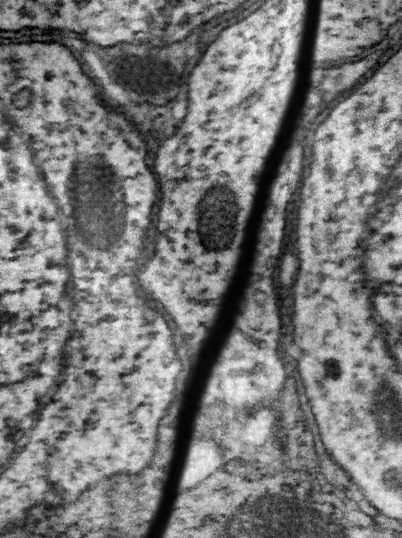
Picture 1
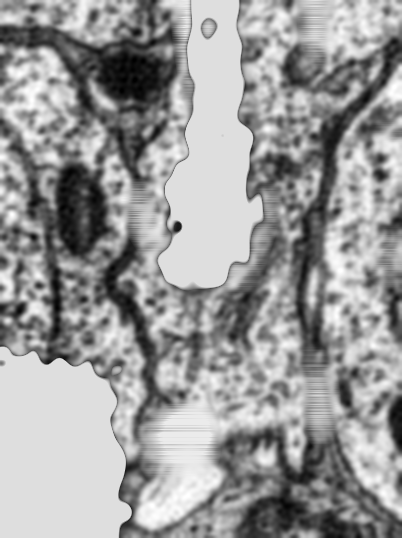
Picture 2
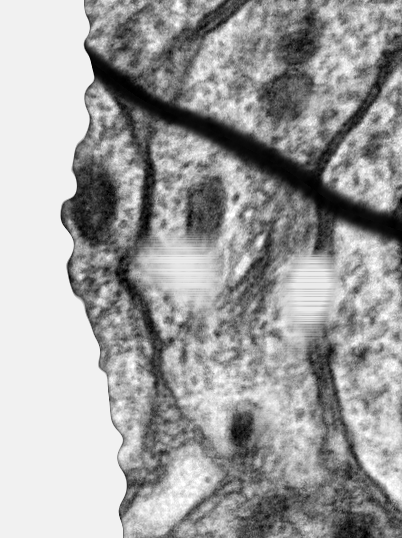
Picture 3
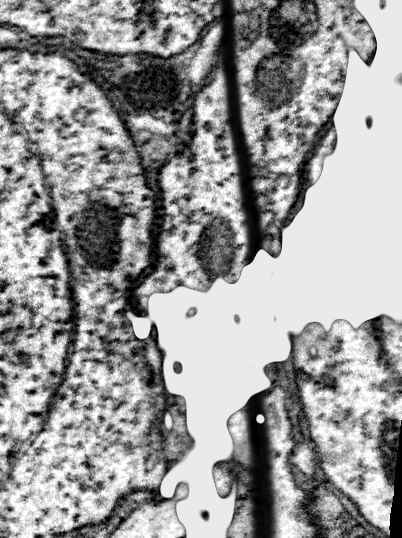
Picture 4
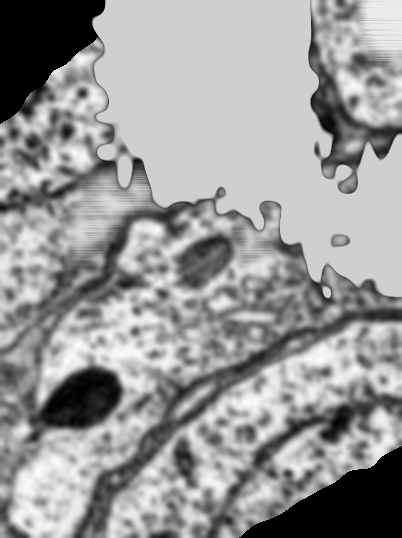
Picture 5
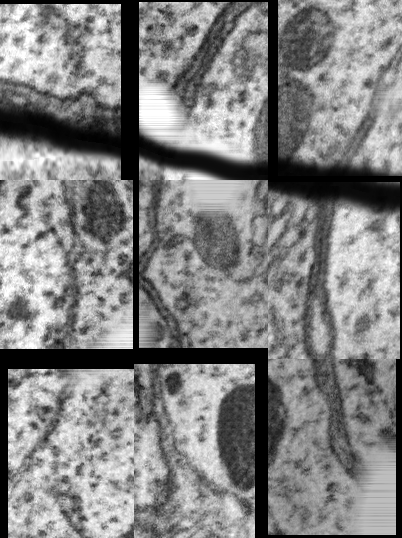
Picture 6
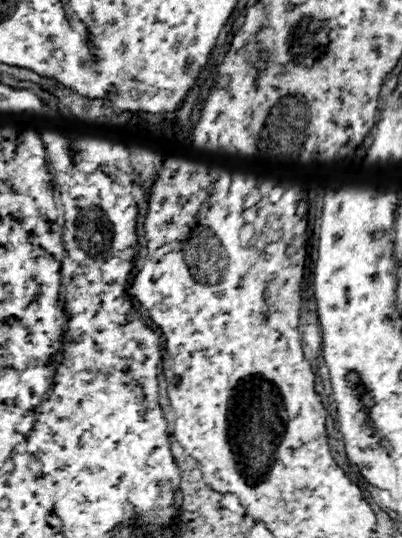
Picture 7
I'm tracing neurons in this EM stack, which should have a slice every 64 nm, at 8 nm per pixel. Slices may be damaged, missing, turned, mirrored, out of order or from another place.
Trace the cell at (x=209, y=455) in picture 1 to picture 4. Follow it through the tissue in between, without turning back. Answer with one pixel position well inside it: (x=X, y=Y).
(x=155, y=526)

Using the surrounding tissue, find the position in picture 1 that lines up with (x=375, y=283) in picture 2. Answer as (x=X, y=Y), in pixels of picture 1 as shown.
(x=350, y=277)

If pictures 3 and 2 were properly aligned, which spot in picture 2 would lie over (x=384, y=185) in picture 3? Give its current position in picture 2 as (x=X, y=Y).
(x=397, y=159)

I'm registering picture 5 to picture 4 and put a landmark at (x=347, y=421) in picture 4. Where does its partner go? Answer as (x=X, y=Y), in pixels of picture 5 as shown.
(x=164, y=491)

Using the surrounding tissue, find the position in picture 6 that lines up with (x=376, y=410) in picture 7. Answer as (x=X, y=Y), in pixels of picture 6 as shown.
(x=381, y=403)

